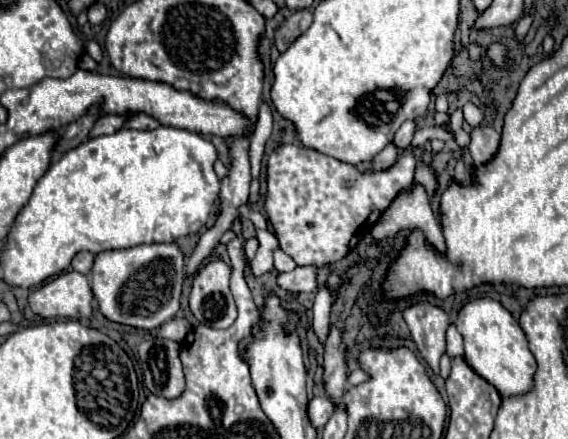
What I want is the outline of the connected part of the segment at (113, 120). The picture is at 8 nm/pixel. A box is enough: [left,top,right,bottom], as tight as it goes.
[90,114,126,138]

